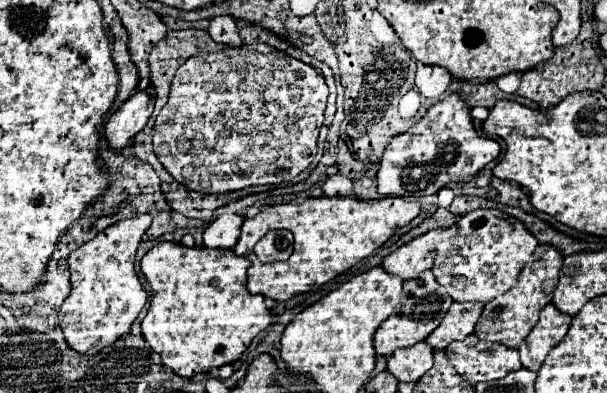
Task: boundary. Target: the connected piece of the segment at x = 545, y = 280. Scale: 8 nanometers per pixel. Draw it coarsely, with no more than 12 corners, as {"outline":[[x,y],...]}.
{"outline":[[542,245],[476,335],[518,349],[552,301],[562,255]]}

